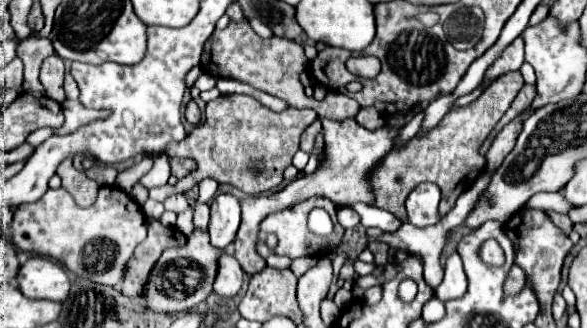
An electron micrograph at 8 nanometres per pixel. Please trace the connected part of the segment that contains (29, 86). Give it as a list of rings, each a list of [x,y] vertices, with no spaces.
[[[27,39],[21,41],[17,45],[17,55],[21,57],[23,65],[25,65],[25,83],[23,83],[23,91],[33,93],[35,97],[43,97],[45,89],[39,81],[35,81],[35,75],[41,69],[41,63],[53,55],[53,45],[49,39]]]

